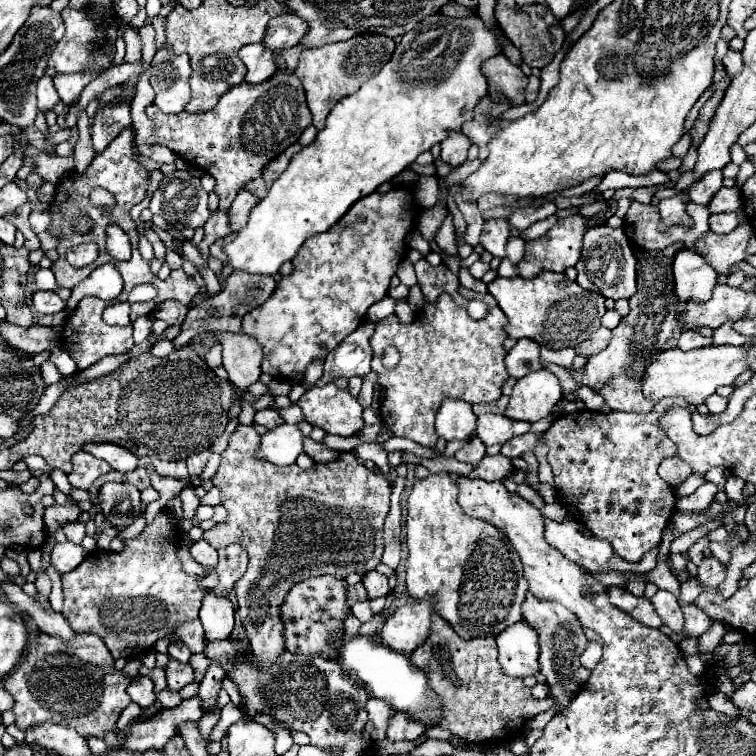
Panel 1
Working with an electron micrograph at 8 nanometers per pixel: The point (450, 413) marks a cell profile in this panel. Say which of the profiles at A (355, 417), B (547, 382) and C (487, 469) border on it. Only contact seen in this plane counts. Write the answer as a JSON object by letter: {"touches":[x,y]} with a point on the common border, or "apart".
{"A":"apart","B":"apart","C":"apart"}

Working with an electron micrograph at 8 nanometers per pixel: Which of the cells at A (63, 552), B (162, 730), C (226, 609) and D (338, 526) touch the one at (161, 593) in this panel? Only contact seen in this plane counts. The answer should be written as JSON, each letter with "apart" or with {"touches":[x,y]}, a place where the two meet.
{"A":{"touches":[76,566]},"B":"apart","C":{"touches":[212,593]},"D":{"touches":[246,564]}}

